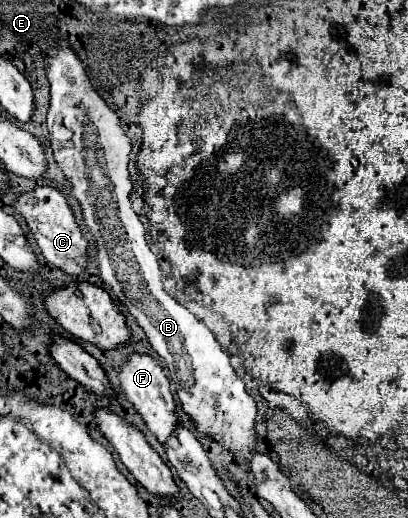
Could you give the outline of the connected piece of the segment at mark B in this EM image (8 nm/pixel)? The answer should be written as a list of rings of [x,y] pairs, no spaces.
[[[65,41],[43,51],[43,57],[51,85],[51,107],[47,115],[49,141],[59,169],[65,177],[69,175],[73,195],[83,209],[85,227],[97,241],[101,281],[111,287],[147,333],[151,347],[169,369],[171,387],[177,393],[183,411],[191,417],[197,431],[221,443],[237,465],[251,471],[257,443],[255,401],[245,391],[241,377],[229,363],[229,355],[215,341],[213,333],[163,291],[163,273],[157,255],[149,249],[143,223],[129,201],[133,189],[128,170],[131,141],[125,135],[117,113],[93,89],[81,59]]]

